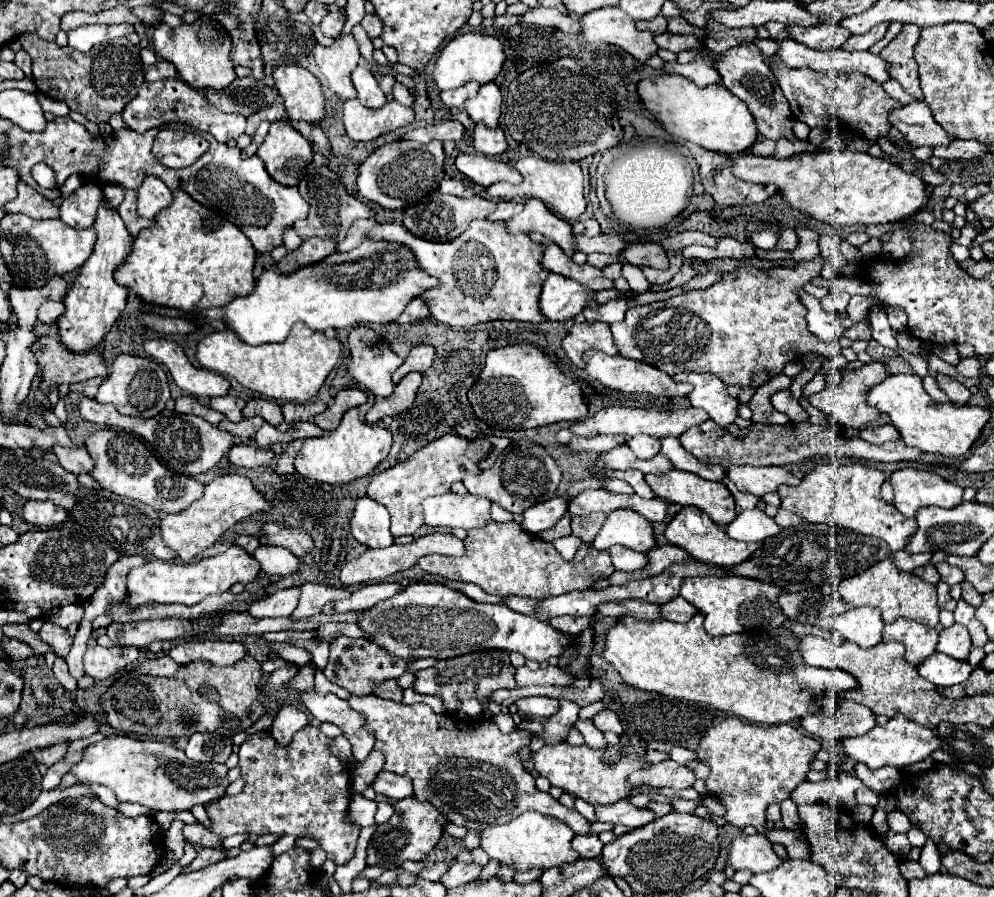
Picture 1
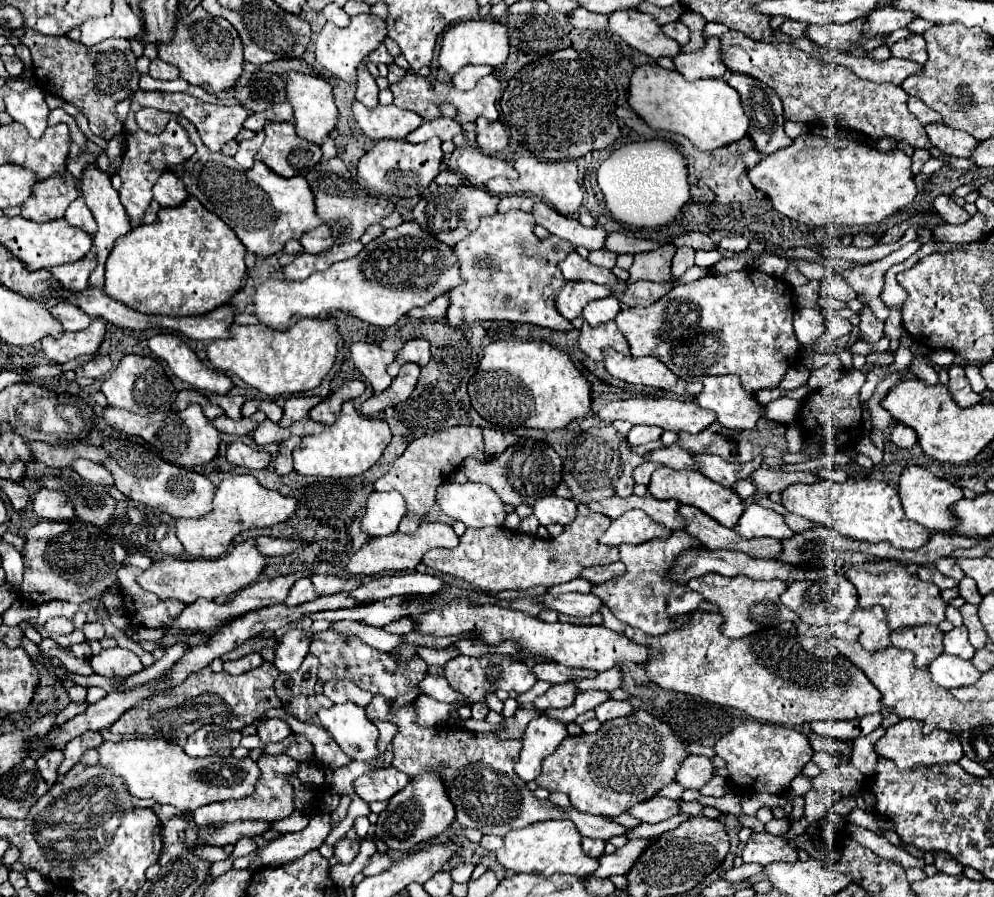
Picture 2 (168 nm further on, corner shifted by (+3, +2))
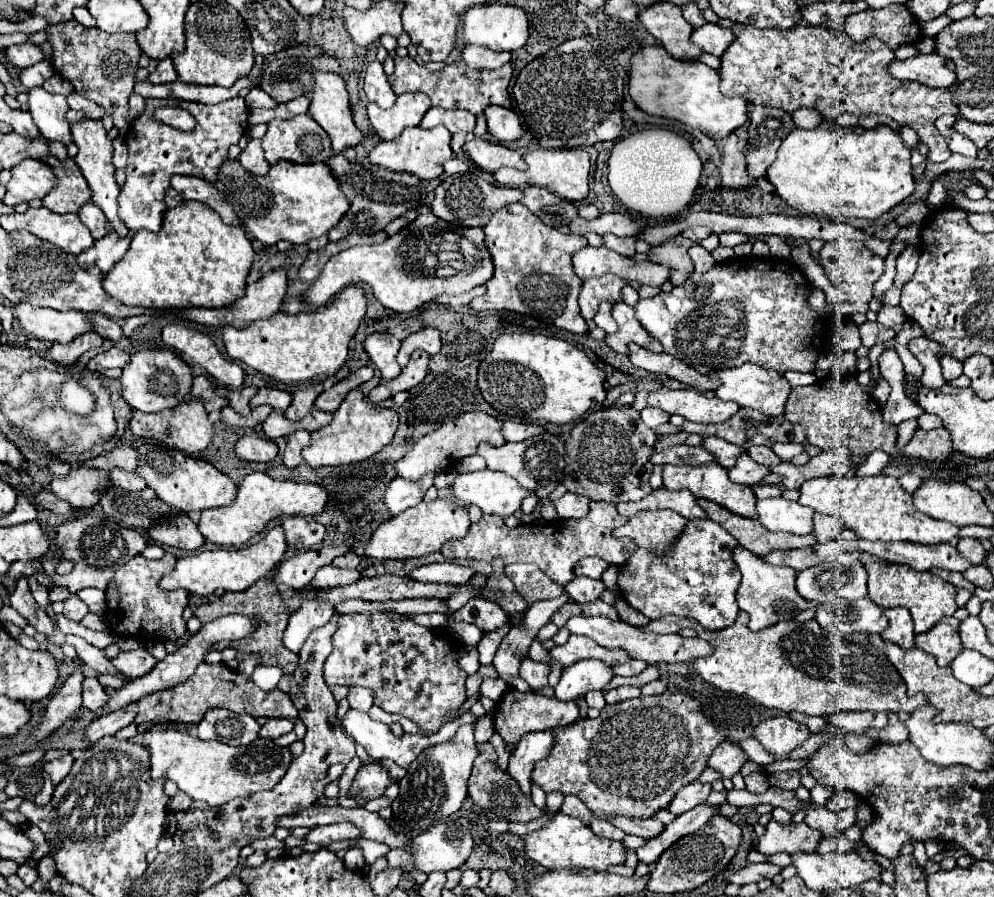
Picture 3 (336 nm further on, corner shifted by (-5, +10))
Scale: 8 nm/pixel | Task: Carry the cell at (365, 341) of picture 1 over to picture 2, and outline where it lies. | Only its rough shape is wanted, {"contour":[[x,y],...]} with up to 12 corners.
{"contour":[[354,342],[350,352],[356,368],[374,392],[390,386],[386,366],[394,352],[368,342]]}

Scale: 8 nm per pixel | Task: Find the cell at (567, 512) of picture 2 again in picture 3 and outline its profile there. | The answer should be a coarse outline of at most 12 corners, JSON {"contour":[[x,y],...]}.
{"contour":[[566,492],[554,500],[558,516],[582,518],[590,498]]}

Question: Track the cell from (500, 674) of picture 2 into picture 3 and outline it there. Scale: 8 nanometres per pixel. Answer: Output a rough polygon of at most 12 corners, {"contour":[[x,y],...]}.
{"contour":[[526,658],[520,664],[520,678],[534,692],[548,684],[550,666]]}

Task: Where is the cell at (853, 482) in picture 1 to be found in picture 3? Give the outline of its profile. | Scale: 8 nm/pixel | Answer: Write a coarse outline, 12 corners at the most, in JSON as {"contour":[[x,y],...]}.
{"contour":[[824,476],[800,504],[864,540],[954,542],[894,476]]}

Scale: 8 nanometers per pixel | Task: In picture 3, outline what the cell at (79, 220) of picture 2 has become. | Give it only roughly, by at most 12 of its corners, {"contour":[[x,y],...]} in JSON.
{"contour":[[94,202],[78,216],[96,240],[108,232],[106,216]]}

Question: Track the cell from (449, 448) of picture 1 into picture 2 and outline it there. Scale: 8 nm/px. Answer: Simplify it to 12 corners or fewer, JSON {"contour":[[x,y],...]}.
{"contour":[[482,428],[416,438],[374,482],[424,516],[464,458],[484,460]]}

